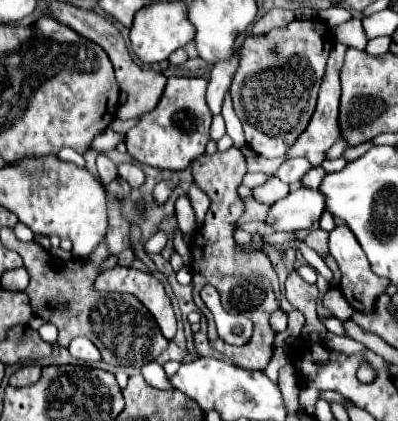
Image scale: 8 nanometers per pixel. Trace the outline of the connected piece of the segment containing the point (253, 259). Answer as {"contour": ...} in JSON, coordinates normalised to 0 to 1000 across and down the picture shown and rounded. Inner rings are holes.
{"contour":[[[578,352],[568,361],[543,361],[533,371],[497,371],[482,385],[482,418],[497,447],[528,470],[528,499],[518,508],[513,537],[482,570],[482,656],[487,656],[487,717],[508,736],[508,746],[523,760],[523,803],[528,817],[563,846],[573,846],[593,869],[623,874],[623,879],[663,879],[683,850],[683,812],[688,812],[688,784],[678,779],[678,746],[704,732],[704,684],[698,684],[698,656],[683,641],[678,618],[653,599],[653,561],[638,561],[648,580],[643,603],[603,603],[593,599],[588,575],[588,532],[603,518],[613,485],[598,466],[593,447],[608,432],[608,418],[618,413],[618,380],[613,366],[598,352]],[[533,675],[543,679],[558,727],[568,741],[593,741],[638,765],[638,793],[623,817],[613,822],[578,822],[543,793],[538,755],[528,736],[513,727],[503,708],[503,689]]]}

